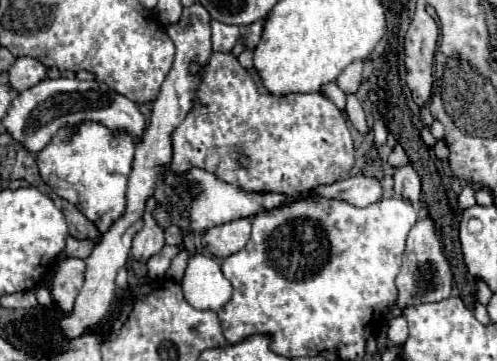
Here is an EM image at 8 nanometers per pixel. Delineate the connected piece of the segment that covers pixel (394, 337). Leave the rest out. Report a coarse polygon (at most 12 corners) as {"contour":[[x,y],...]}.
{"contour":[[404,317],[390,319],[388,339],[392,345],[404,345],[408,323]]}

